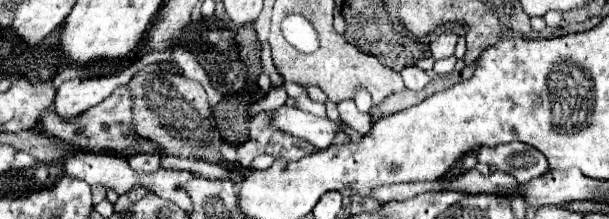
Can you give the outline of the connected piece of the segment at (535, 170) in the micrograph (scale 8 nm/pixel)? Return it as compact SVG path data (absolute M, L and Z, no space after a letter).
M524 142L500 144L496 148L480 148L478 162L498 166L498 170L512 174L520 184L528 184L530 180L550 170L544 154Z

